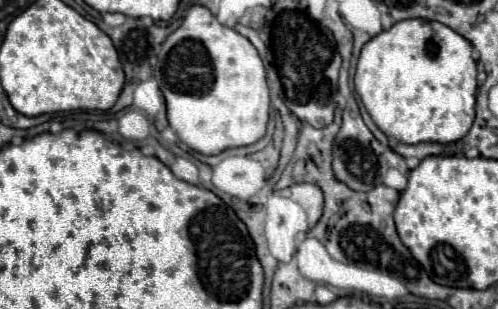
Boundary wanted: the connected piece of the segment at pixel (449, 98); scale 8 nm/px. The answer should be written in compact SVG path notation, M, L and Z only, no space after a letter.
M408 19L370 39L360 53L354 87L376 127L400 143L452 143L462 139L474 123L478 69L472 45L438 21Z

